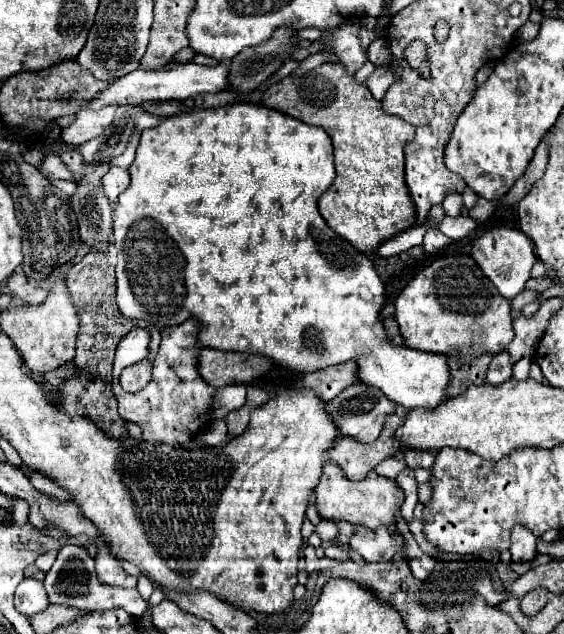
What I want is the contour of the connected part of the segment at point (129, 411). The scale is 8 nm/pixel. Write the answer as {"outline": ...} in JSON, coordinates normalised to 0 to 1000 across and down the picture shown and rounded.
{"outline":[[[344,502],[330,505],[319,514],[287,521],[284,549],[270,568],[270,577],[273,577],[270,603],[262,603],[259,612],[238,621],[227,621],[216,615],[213,590],[220,577],[234,577],[259,568],[262,530],[248,524],[230,524],[227,530],[216,533],[216,543],[209,543],[209,555],[202,568],[202,603],[199,603],[199,615],[209,631],[209,650],[220,662],[245,669],[252,675],[255,694],[270,700],[280,700],[280,697],[330,700],[344,688],[351,688],[362,678],[362,672],[372,666],[372,631],[376,631],[379,612],[372,612],[348,584],[348,562],[355,555],[355,543],[348,533],[351,524],[355,524],[355,511],[344,508]]]}

